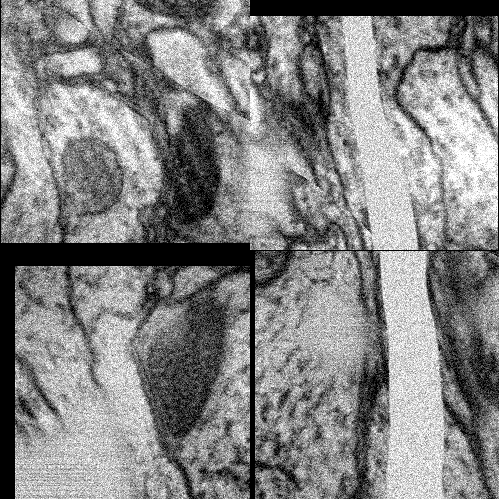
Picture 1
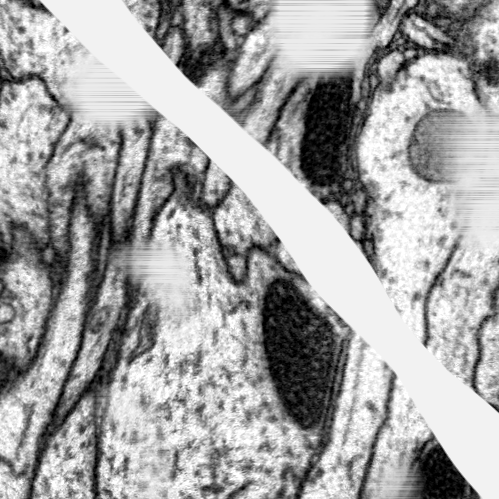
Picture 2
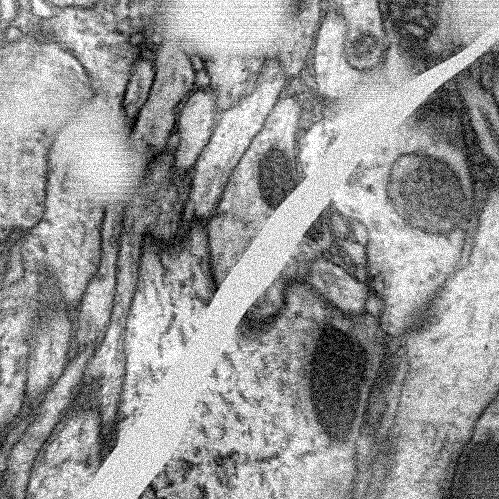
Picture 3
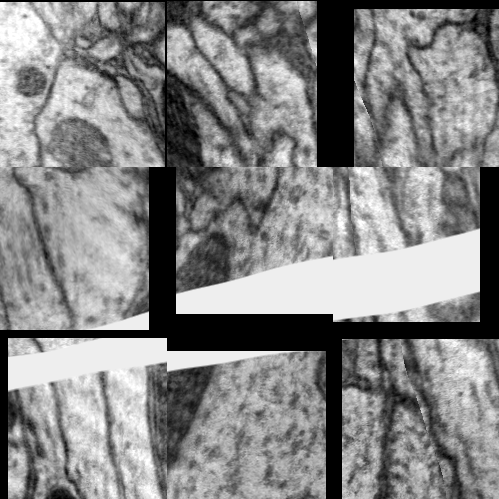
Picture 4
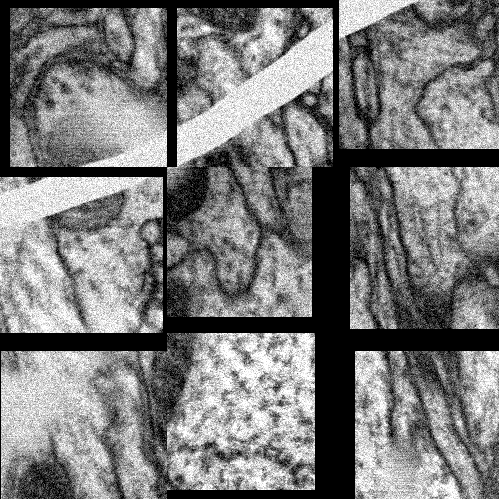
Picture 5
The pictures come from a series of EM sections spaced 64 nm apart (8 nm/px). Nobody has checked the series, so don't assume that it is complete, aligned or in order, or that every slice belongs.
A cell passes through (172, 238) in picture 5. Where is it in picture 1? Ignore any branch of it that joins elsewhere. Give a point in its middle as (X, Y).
(195, 276)

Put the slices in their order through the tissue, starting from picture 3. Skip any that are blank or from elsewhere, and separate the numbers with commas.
3, 5, 1, 2, 4

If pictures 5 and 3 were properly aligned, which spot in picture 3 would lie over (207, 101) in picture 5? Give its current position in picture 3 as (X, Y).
(277, 101)

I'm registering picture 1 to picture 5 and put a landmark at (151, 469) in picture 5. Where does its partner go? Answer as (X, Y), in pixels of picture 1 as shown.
(160, 460)

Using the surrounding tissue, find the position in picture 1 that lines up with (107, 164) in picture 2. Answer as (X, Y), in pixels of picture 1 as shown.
(343, 159)

